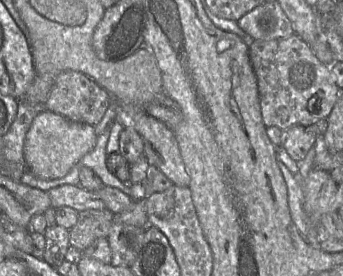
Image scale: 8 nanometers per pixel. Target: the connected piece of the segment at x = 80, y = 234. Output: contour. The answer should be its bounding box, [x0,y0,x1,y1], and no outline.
[69,208,114,252]

